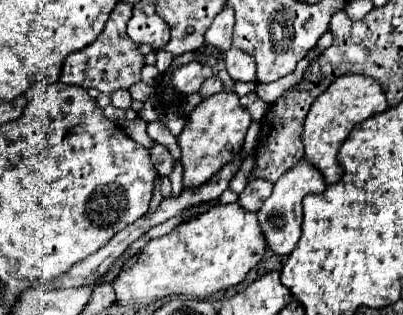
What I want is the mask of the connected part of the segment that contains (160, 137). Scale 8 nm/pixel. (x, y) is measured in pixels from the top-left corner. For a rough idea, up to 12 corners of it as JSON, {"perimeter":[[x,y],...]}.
{"perimeter":[[159,120],[147,124],[147,134],[165,146],[175,160],[181,151],[168,128]]}

